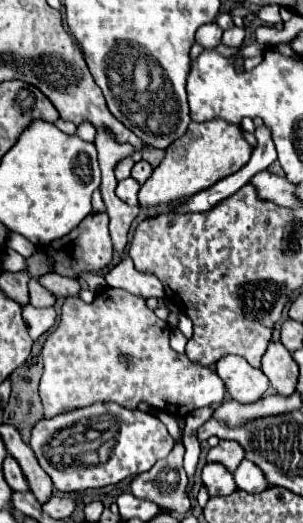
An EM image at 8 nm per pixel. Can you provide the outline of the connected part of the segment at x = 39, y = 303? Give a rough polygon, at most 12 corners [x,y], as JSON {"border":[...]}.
{"border":[[30,279],[30,305],[52,307],[56,297]]}

